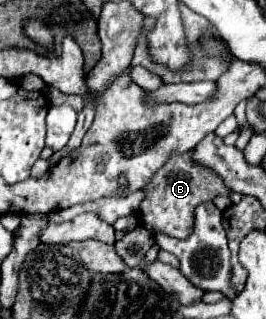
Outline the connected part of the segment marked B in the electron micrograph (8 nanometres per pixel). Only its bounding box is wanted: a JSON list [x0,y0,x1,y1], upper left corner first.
[140,153,230,239]

